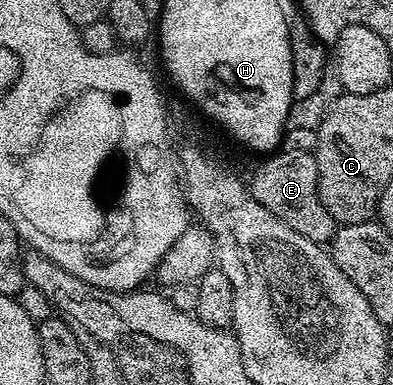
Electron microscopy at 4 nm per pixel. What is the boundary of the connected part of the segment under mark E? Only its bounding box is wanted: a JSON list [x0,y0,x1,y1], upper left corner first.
[250,151,338,245]

